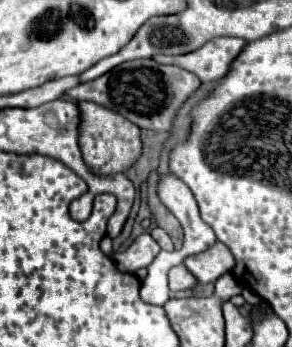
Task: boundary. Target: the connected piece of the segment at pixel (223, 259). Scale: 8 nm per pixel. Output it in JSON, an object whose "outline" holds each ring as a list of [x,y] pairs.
{"outline":[[[217,242],[213,248],[187,257],[184,265],[196,277],[199,283],[215,282],[221,274],[229,272],[235,264],[229,248],[221,242]]]}

